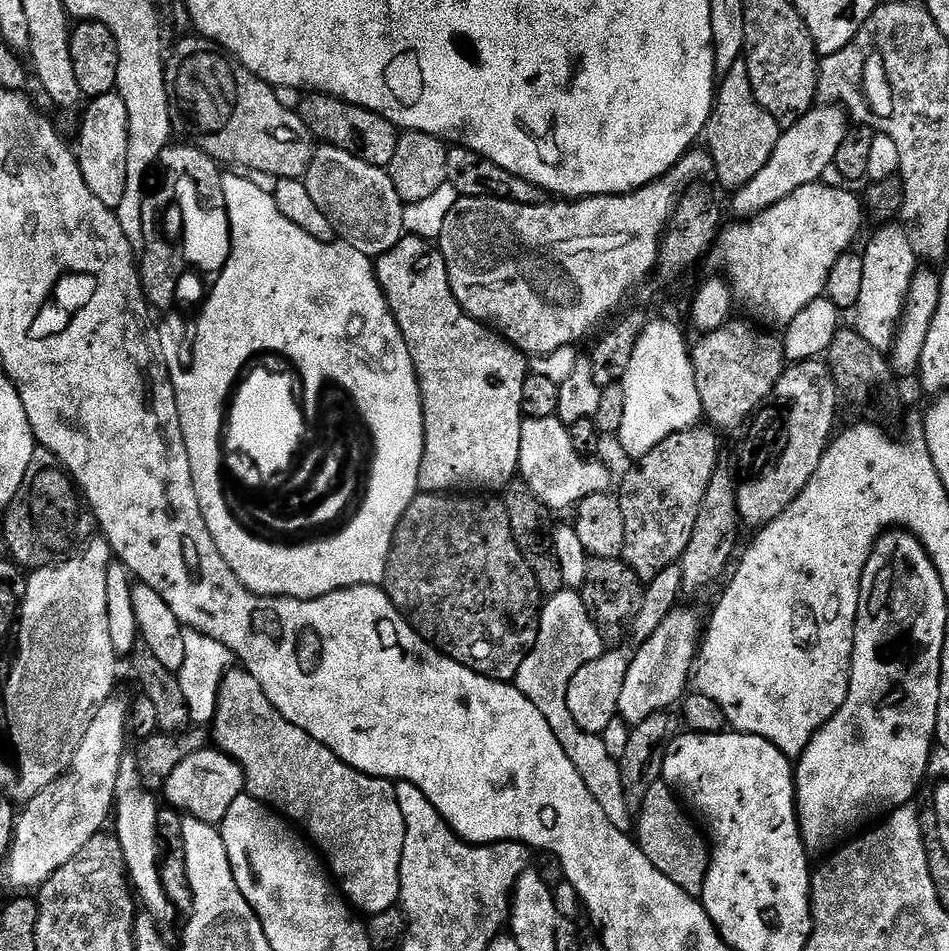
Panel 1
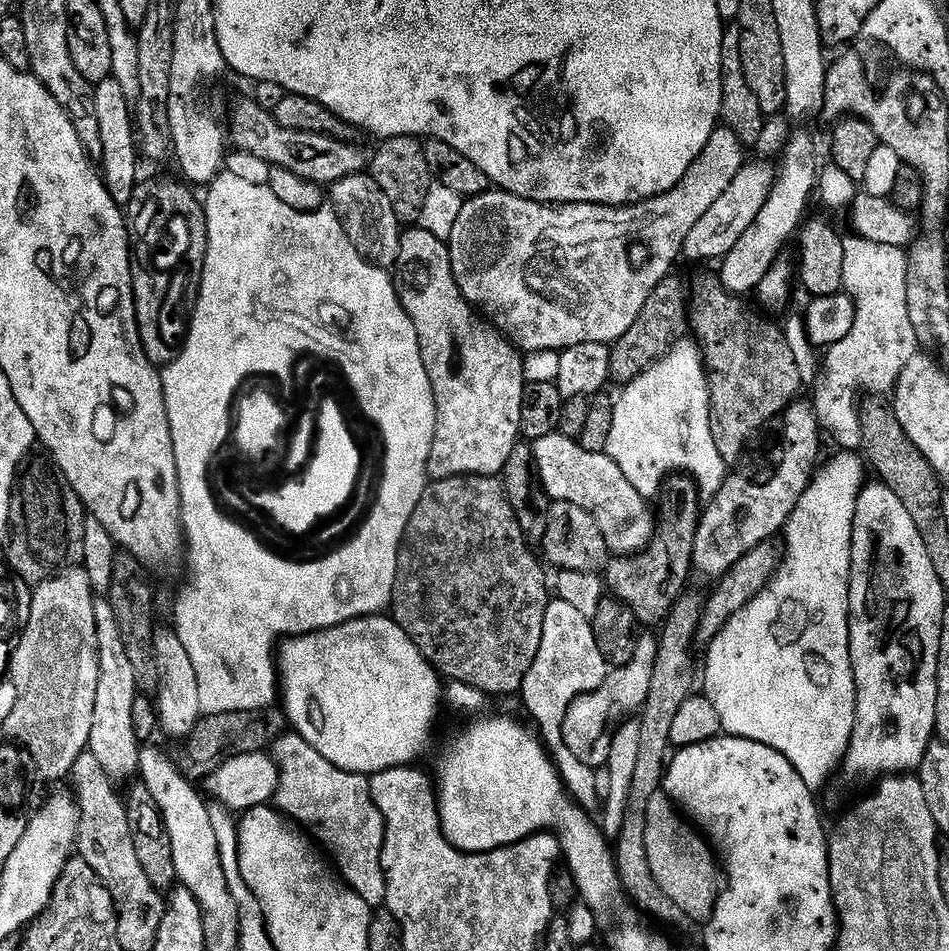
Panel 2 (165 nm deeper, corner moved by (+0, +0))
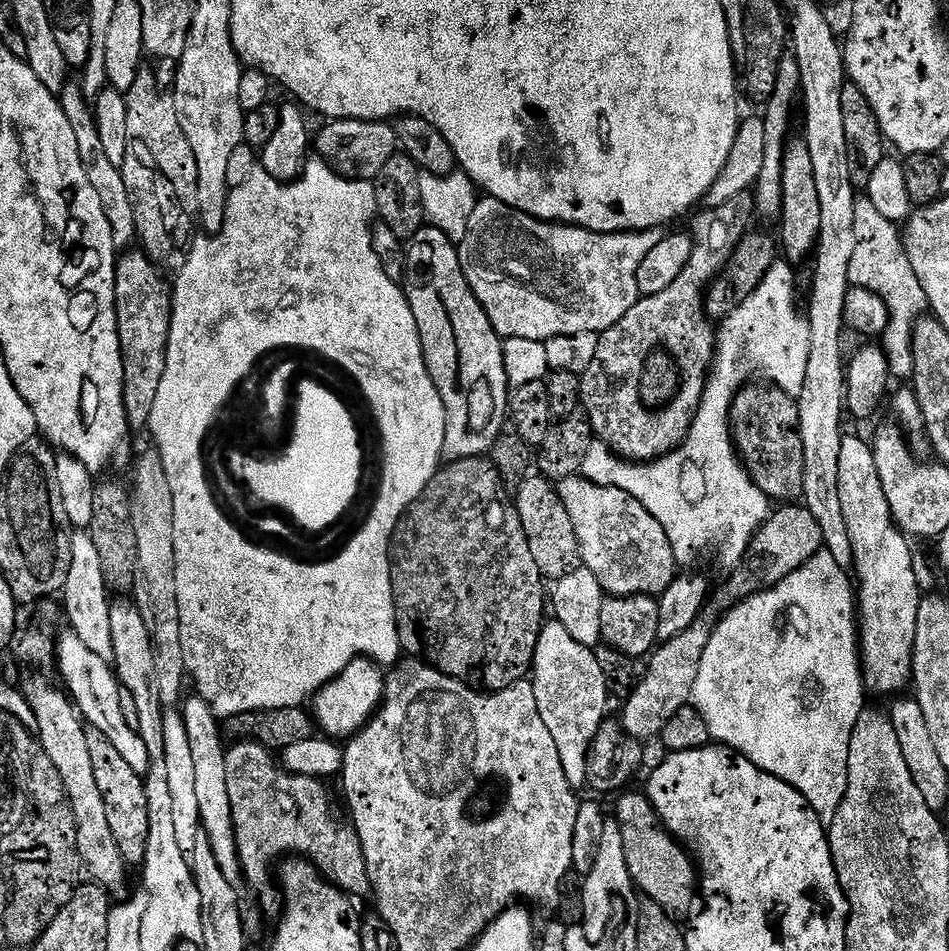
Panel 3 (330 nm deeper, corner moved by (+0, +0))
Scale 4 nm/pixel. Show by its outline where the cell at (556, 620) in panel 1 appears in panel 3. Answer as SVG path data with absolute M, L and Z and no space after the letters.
M554 618L549 619L540 631L530 679L534 698L538 698L538 714L542 714L542 722L546 722L550 729L554 746L558 746L558 758L562 758L566 782L570 782L572 788L583 789L588 782L588 751L602 723L602 715L596 708L604 708L610 701L606 678L602 666L598 666L596 653L577 642L566 626Z

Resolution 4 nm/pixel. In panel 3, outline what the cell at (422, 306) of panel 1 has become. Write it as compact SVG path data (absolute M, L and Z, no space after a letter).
M425 226L407 237L402 287L405 298L410 302L410 310L414 310L414 322L418 322L426 370L446 410L443 459L451 462L491 453L494 442L505 431L504 419L506 422L510 416L510 389L504 361L504 340L494 330L474 290L470 290L466 274L462 274L457 245L453 244L450 238L446 238L442 230Z

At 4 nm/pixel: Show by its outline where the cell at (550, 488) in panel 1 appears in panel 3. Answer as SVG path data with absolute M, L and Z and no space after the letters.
M577 474L559 481L558 491L574 522L583 567L598 578L608 596L654 596L666 591L678 575L678 558L666 538L666 530L626 490L598 486Z

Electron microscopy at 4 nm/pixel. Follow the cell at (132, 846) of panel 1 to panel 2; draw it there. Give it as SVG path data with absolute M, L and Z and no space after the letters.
M97 599L94 618L98 630L98 696L94 698L94 726L90 726L90 742L87 751L92 752L106 774L120 782L127 776L135 777L140 766L142 744L135 738L133 707L138 695L134 666L126 658L126 646L122 646L122 634L118 634L118 622L107 599Z

